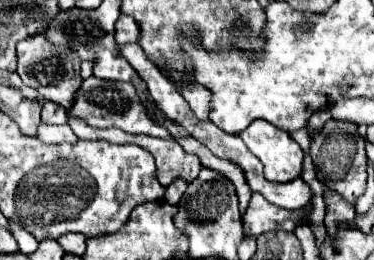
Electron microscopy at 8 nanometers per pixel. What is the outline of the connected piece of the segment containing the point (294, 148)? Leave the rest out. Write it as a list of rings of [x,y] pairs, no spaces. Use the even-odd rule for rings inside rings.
[[[253,121],[239,137],[247,149],[263,163],[265,177],[277,183],[289,183],[301,175],[303,149],[287,131],[269,121]]]

